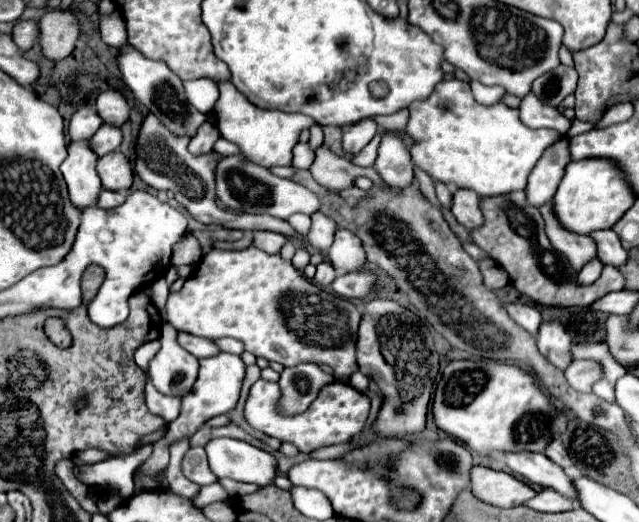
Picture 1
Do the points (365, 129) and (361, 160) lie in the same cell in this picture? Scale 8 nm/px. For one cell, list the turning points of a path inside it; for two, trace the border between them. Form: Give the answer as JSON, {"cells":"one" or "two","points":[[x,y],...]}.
{"cells":"two","points":[[351,158],[357,156],[362,151],[362,148],[380,130]]}

